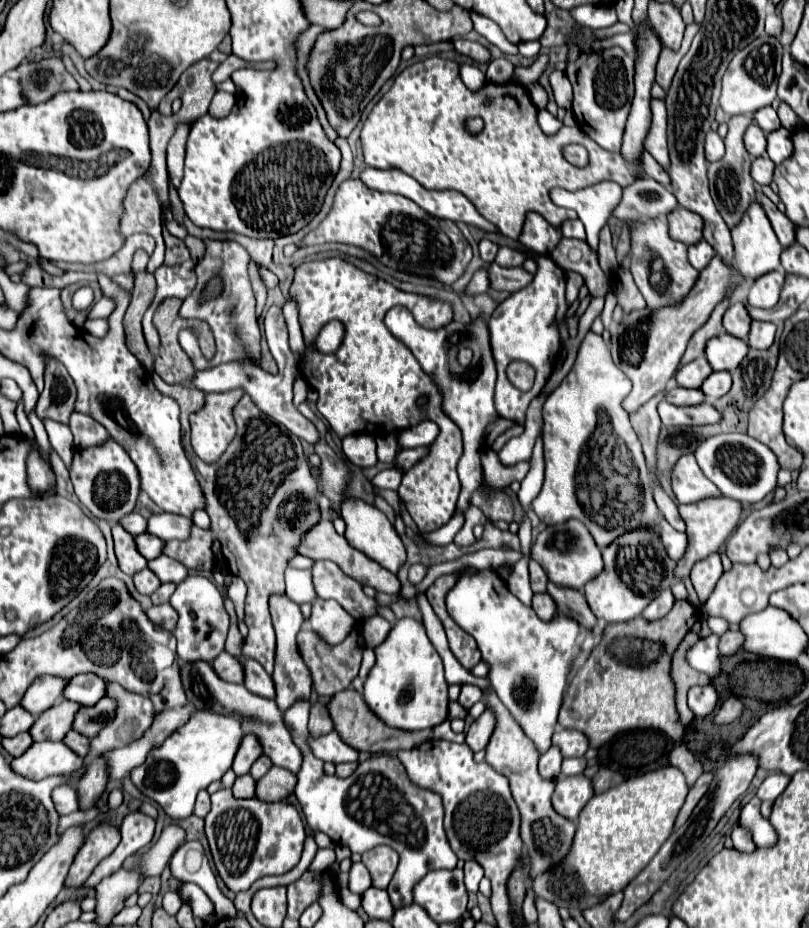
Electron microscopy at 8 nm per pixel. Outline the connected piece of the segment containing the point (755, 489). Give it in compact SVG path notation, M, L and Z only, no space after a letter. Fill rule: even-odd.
M747 434L709 436L697 446L695 458L697 458L703 474L721 490L721 494L729 496L733 500L739 500L745 504L761 502L777 486L779 462L777 462L775 454L765 444L753 440Z

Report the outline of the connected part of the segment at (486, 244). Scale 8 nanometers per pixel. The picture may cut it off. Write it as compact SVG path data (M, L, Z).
M481 240L479 242L479 252L481 252L481 258L485 262L493 262L495 260L495 254L497 254L497 244L493 244L491 240Z

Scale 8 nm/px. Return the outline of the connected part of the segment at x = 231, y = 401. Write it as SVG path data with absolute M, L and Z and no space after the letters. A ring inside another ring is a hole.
M241 388L209 394L205 398L203 410L190 415L191 446L203 462L215 464L237 434L233 408L243 398L243 394L245 392L241 392Z

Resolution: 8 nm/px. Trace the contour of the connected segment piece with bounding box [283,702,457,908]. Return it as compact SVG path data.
M293 704L293 708L283 714L283 718L293 742L297 744L297 748L301 748L303 754L301 772L295 774L295 794L303 808L307 824L315 830L325 832L335 844L349 847L352 853L363 854L381 844L387 844L399 852L399 863L387 888L393 908L403 908L405 904L409 906L413 902L411 890L417 880L421 880L429 870L455 868L457 856L451 850L443 830L441 796L415 786L397 756L371 756L361 762L349 778L327 776L323 772L323 762L313 756L307 744L309 704Z

